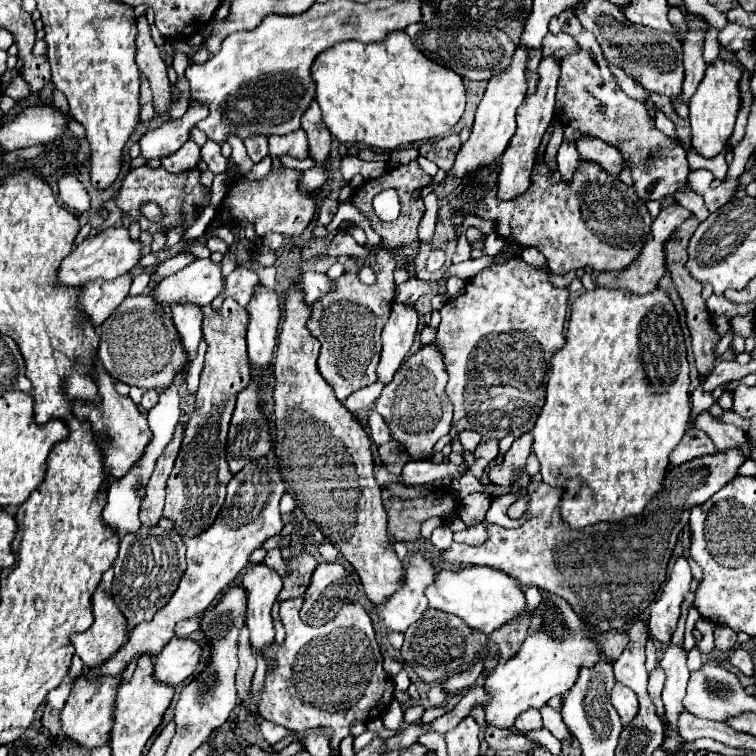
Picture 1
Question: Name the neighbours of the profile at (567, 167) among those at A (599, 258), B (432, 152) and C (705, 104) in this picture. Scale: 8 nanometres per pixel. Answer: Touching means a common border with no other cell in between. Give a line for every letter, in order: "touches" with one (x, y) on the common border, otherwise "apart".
A: touches (572, 177)
B: apart
C: apart

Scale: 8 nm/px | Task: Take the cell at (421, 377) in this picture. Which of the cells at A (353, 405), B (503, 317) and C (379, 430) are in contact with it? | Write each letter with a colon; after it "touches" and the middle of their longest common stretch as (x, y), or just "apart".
A: touches (379, 395)
B: touches (446, 382)
C: touches (384, 421)

